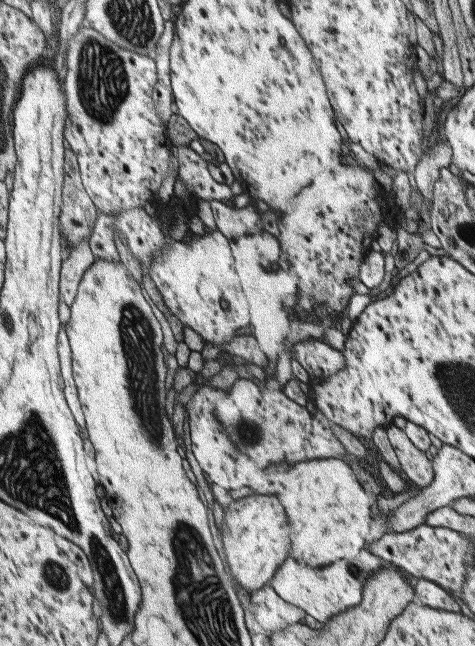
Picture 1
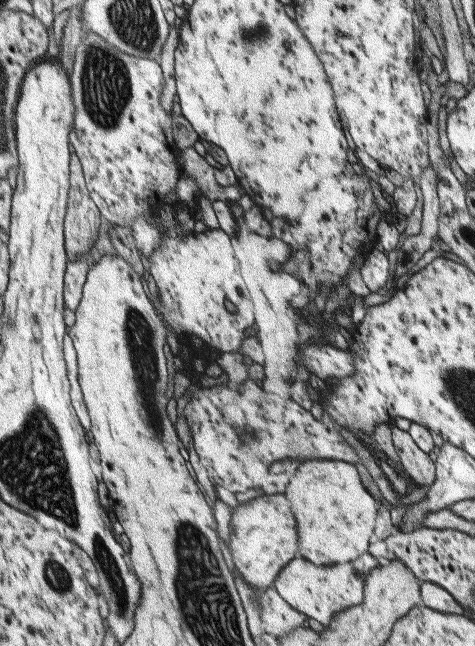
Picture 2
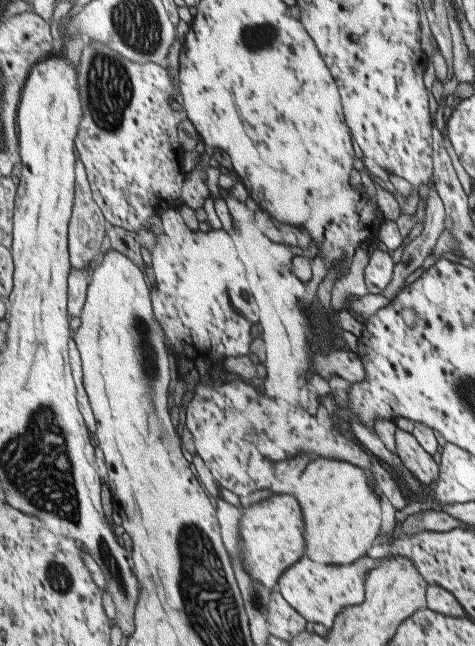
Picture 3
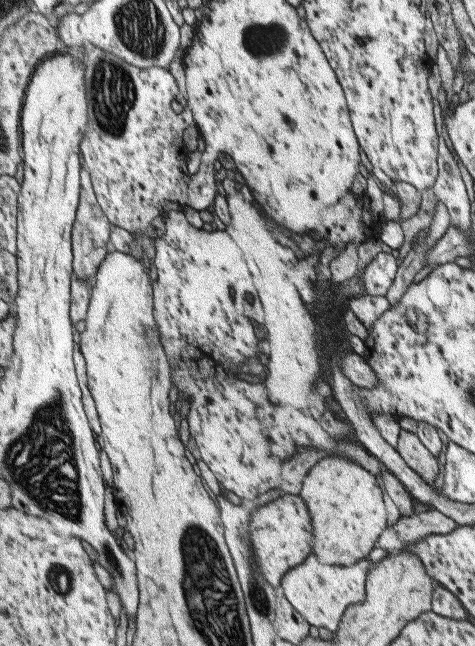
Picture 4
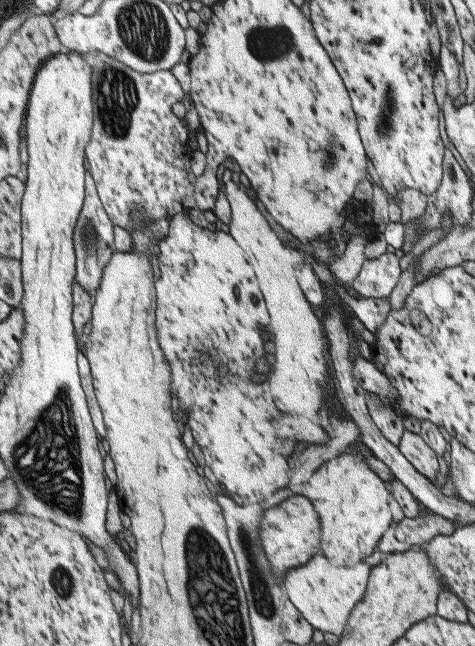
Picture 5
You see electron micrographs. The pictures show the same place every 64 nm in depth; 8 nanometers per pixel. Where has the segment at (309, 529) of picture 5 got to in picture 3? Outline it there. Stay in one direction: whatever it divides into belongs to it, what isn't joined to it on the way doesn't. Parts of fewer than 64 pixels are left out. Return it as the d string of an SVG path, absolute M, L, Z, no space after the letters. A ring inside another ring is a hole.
M281 494L271 496L263 502L251 504L243 510L243 520L239 520L239 550L247 572L255 580L263 580L267 588L275 586L279 574L303 556L303 518L293 496Z

